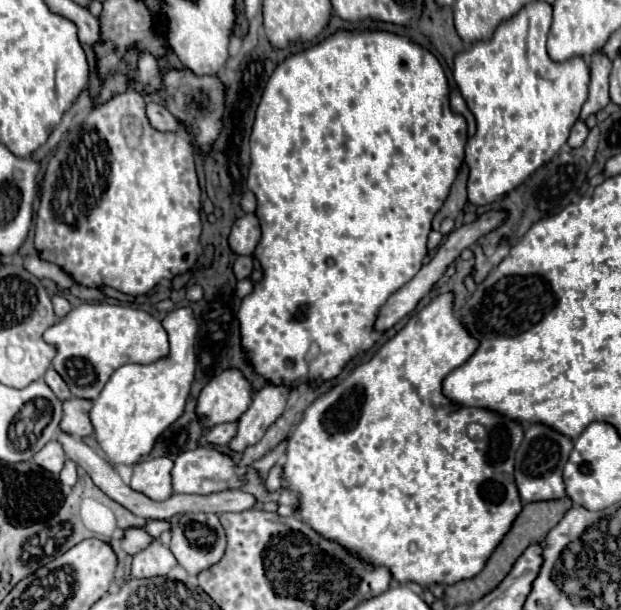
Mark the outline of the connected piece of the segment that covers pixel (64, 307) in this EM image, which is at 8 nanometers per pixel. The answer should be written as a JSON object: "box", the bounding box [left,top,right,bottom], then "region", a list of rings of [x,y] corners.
{"box":[52,295,72,319],"region":[[[54,295],[52,297],[52,303],[54,303],[54,313],[56,313],[58,319],[64,319],[70,313],[70,309],[72,309],[70,303],[62,295]]]}

